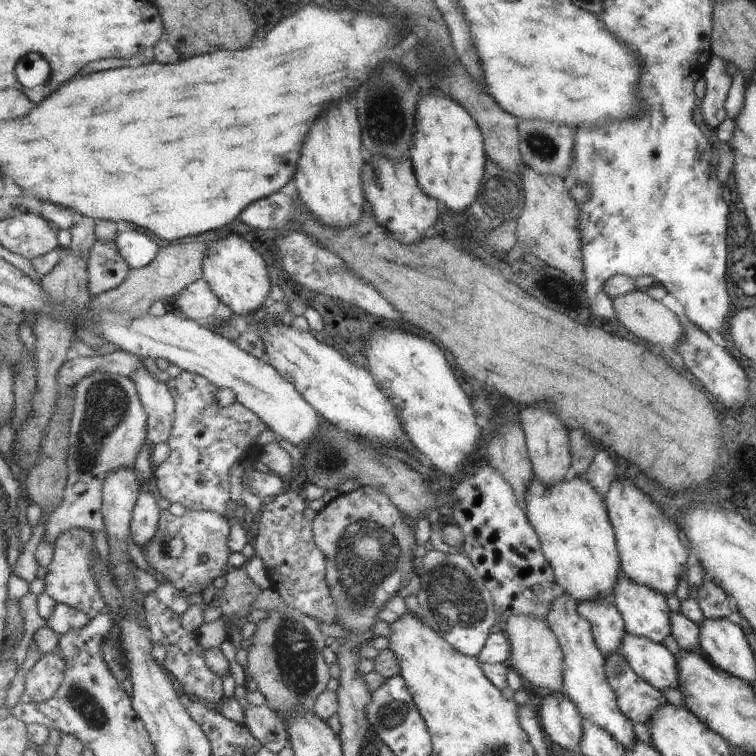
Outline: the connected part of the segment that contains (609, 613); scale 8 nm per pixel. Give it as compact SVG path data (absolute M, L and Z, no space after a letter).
M613 600L579 603L578 612L590 623L595 643L606 658L621 654L627 634L626 622Z

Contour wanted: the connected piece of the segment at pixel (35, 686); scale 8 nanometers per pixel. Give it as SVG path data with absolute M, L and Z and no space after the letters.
M57 652L43 655L25 676L25 691L32 702L43 703L53 698L65 679L65 670L65 660Z

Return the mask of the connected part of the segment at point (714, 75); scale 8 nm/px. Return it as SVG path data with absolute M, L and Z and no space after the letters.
M712 55L703 72L703 80L705 96L700 100L699 111L707 127L715 130L727 118L724 103L732 78L726 72L726 62Z

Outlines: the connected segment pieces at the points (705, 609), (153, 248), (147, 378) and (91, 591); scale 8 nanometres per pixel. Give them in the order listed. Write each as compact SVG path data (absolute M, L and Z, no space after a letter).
M705 576L703 582L696 588L696 604L705 619L726 619L728 622L739 626L749 634L749 624L737 614L736 607L730 599L715 584L712 584Z
M139 230L126 231L117 236L116 240L119 251L131 269L141 269L152 264L162 250L157 240Z
M145 366L130 378L138 385L142 404L148 413L149 447L154 448L157 444L168 443L176 422L176 403L168 387L154 378Z
M72 529L59 536L55 542L55 551L52 564L48 567L45 578L45 593L49 594L58 604L67 604L85 612L89 619L101 615L103 608L107 608L106 600L102 596L97 584L94 565L98 558L95 548L95 538L91 531L86 529Z

